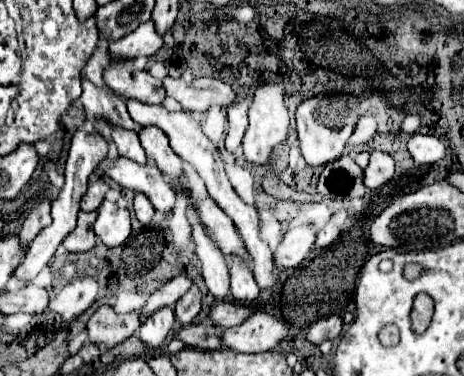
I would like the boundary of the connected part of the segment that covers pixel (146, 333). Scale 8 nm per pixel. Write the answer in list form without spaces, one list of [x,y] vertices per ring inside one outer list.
[[[164,307],[156,311],[152,317],[148,317],[146,323],[140,325],[138,335],[144,341],[146,349],[154,351],[154,349],[160,349],[164,341],[170,337],[172,325],[174,325],[174,311],[170,307]]]

